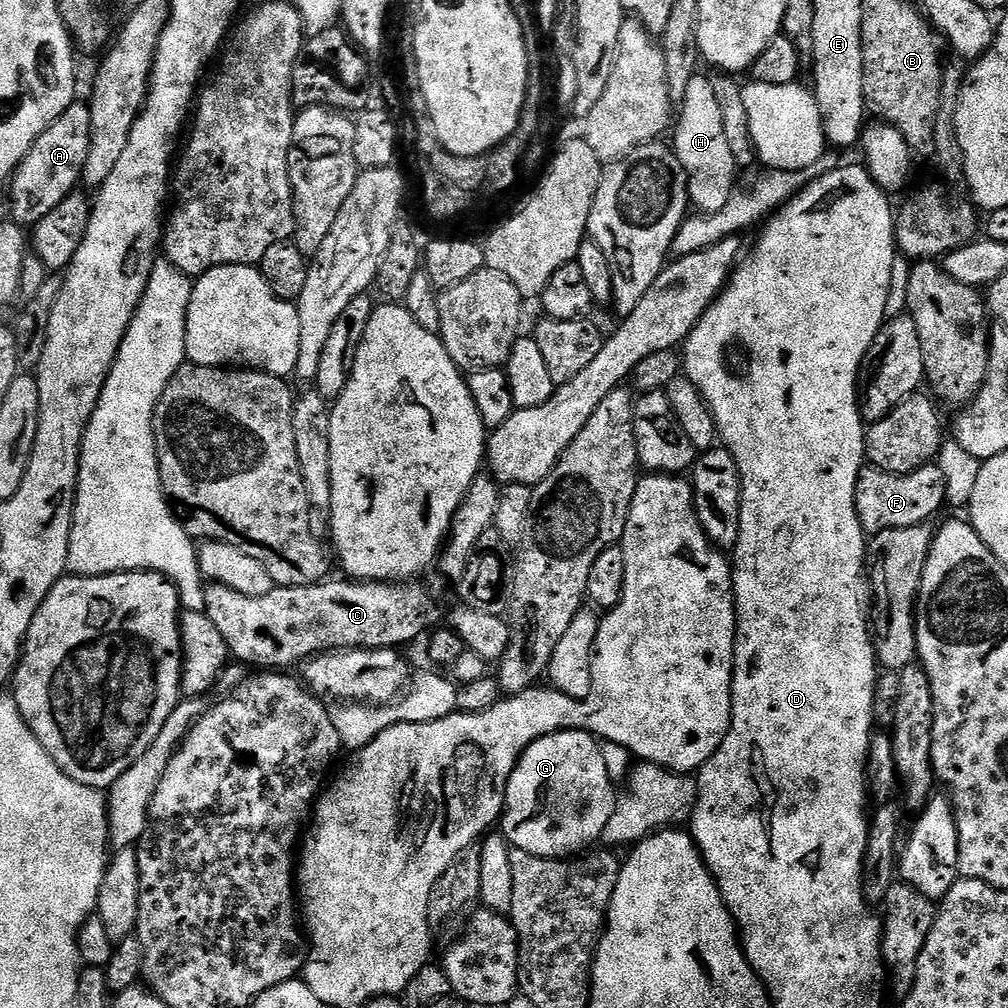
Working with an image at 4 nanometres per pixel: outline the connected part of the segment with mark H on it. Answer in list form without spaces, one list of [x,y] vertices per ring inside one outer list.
[[[697,74],[690,78],[690,84],[686,86],[684,101],[678,106],[680,112],[680,121],[675,121],[674,132],[676,128],[676,144],[674,151],[676,157],[682,162],[684,173],[688,175],[688,198],[691,207],[700,214],[711,214],[722,210],[728,205],[728,199],[732,196],[732,190],[738,183],[738,165],[734,154],[730,154],[730,142],[726,142],[726,134],[722,130],[722,114],[718,107],[718,98],[714,94],[714,86],[711,79],[704,74]]]

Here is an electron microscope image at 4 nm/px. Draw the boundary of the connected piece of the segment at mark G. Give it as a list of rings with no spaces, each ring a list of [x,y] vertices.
[[[569,730],[543,736],[520,756],[520,761],[510,774],[508,788],[504,791],[503,835],[513,848],[526,850],[526,854],[534,854],[547,860],[575,857],[592,846],[587,844],[599,841],[603,837],[614,807],[612,787],[614,781],[607,773],[600,745],[593,733]]]

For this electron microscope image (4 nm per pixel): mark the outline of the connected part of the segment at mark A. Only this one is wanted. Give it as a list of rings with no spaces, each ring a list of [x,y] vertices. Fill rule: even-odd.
[[[74,102],[30,146],[26,158],[12,173],[6,199],[13,221],[21,226],[35,226],[62,198],[77,191],[84,175],[86,154],[90,150],[90,110],[87,103]]]

